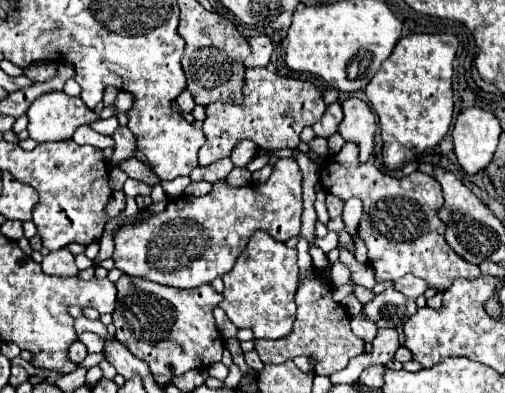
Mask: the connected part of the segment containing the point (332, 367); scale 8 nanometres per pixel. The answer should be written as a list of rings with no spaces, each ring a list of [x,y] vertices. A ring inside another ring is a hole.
[[[314,270],[312,278],[300,278],[296,290],[296,320],[294,330],[286,338],[260,342],[256,340],[256,352],[264,364],[282,364],[296,356],[308,356],[314,360],[314,372],[320,376],[330,376],[338,370],[344,370],[350,358],[364,352],[366,342],[350,330],[350,318],[342,304],[332,300],[332,286]]]

